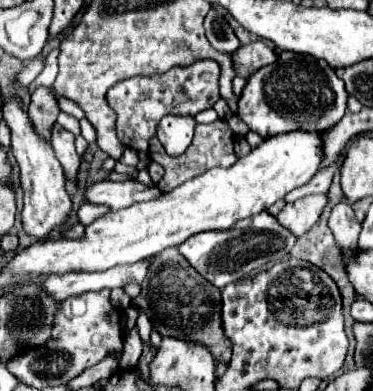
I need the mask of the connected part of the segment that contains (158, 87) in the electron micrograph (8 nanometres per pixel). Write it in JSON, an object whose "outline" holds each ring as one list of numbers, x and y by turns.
{"outline":[[212,59,194,61,194,65,188,67,174,67,162,75,150,75,150,77,130,77,126,81,120,81,118,85,110,88,106,93,108,105,116,111,116,133,122,145,132,147,142,153,148,152,150,137,156,135,158,121,164,115,190,115,210,109,218,99,218,77,220,77,220,65]]}

